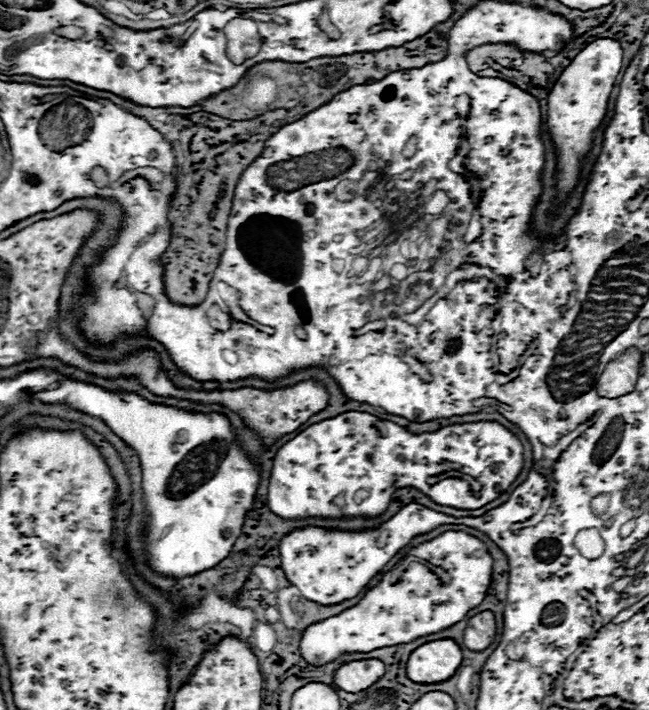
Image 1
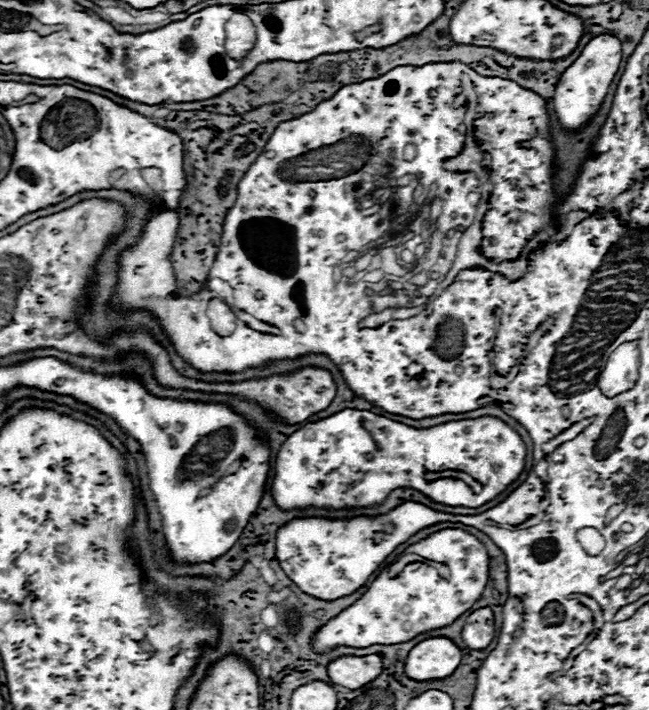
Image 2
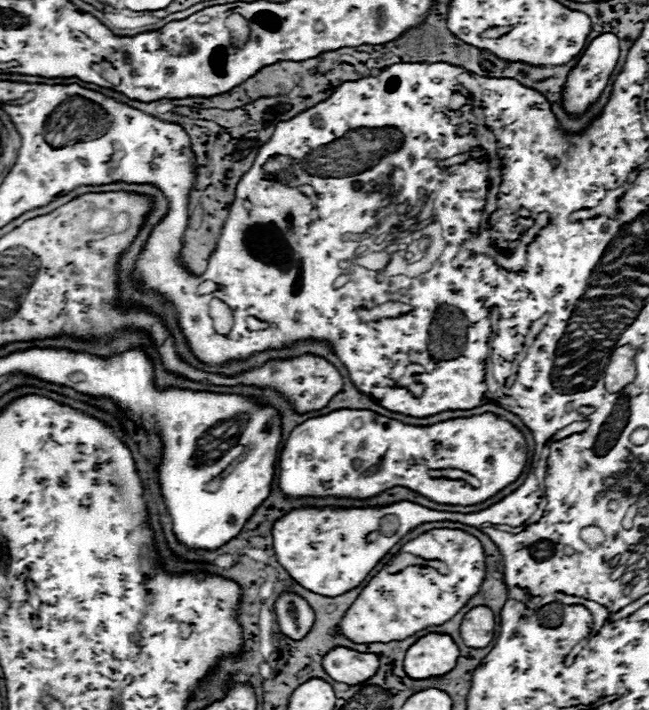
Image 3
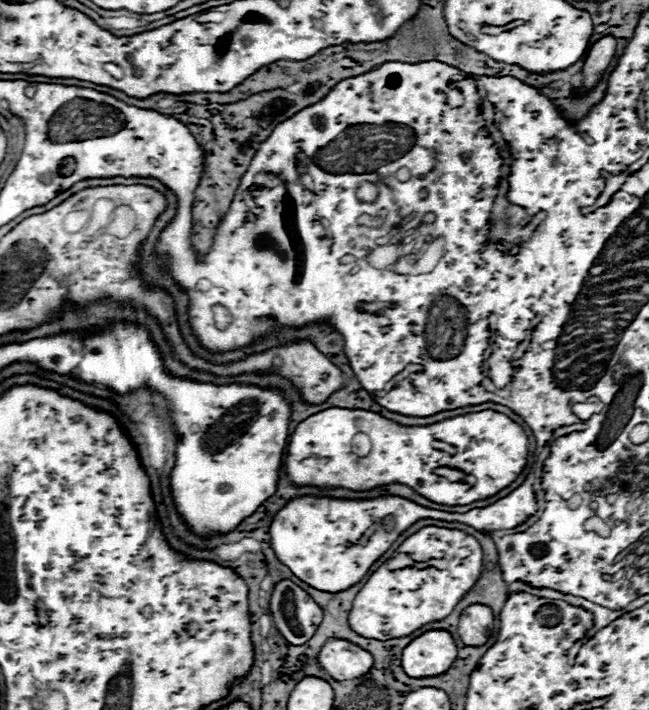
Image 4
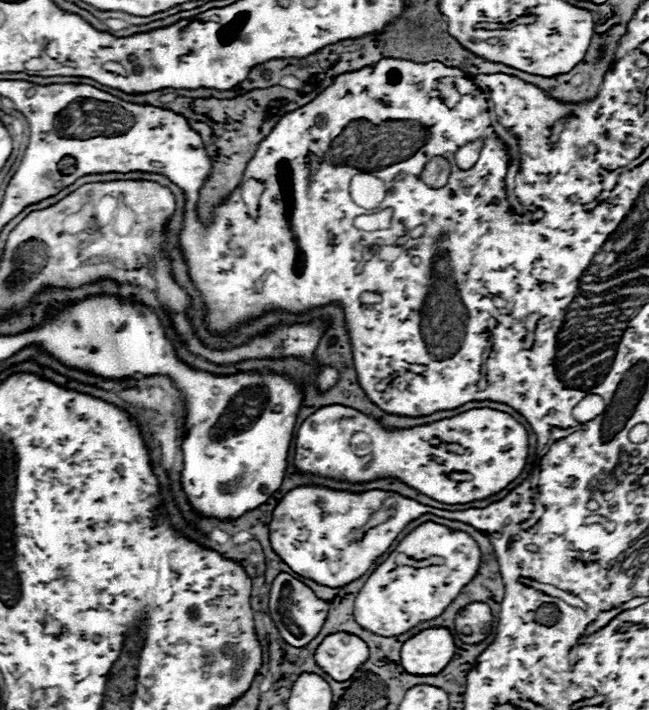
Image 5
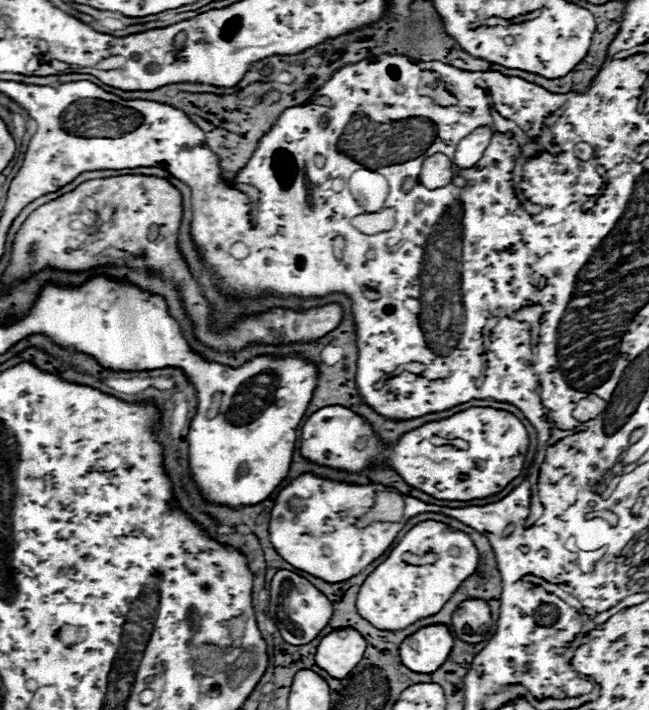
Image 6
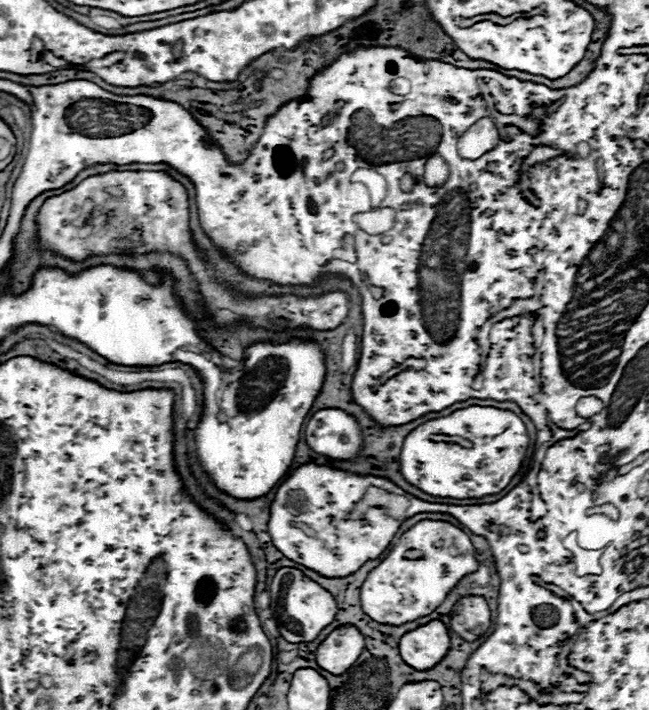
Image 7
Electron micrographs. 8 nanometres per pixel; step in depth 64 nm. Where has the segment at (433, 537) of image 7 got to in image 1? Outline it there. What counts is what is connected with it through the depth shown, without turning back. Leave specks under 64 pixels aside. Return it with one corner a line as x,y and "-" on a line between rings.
450,530
430,542
412,548
410,554
446,570
452,576
450,584
444,586
436,574
417,562
408,567
398,584
390,586
386,580
382,580
372,590
368,590
356,606
340,612
338,616
314,622
302,632
300,656
310,666
326,666
342,654
408,644
420,636
436,634
454,626
472,608
480,606
491,582
493,564
484,564
481,559
488,554
488,549
478,538

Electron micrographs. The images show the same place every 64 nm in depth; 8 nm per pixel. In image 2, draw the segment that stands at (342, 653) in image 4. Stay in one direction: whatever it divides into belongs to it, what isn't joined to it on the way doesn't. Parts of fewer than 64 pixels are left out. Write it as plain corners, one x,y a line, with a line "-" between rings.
342,656
330,662
328,676
334,684
358,690
382,674
380,656

